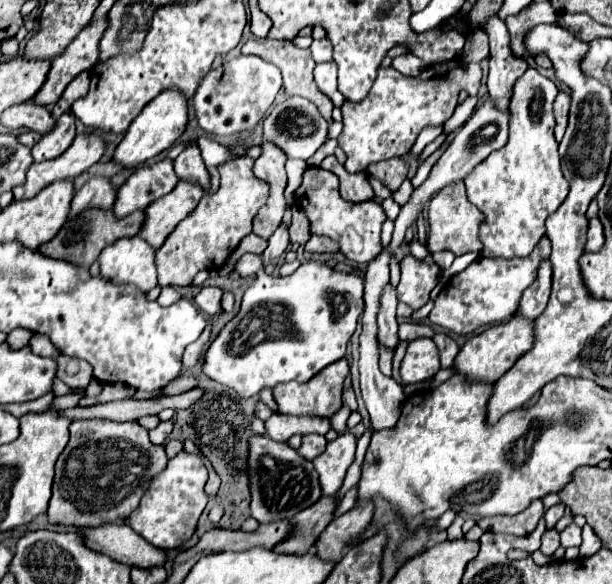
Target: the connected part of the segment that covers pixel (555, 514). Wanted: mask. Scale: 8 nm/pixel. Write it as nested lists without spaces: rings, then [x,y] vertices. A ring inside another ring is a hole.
[[[560,502],[560,504],[556,504],[556,506],[552,506],[550,510],[546,510],[546,514],[544,514],[544,518],[546,518],[546,526],[548,528],[552,528],[560,518],[562,518],[562,514],[564,514],[564,504]]]

